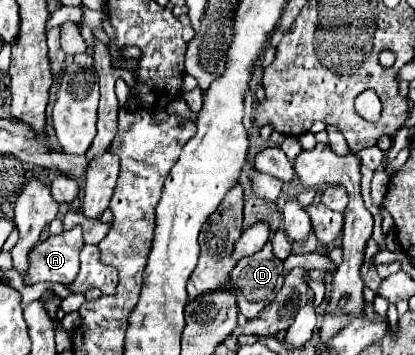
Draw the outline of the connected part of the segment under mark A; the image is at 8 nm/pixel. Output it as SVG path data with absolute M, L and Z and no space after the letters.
M79 227L63 231L61 235L49 237L35 245L29 255L29 271L23 277L25 285L33 285L39 281L69 285L79 273L79 253L83 245L85 241Z

